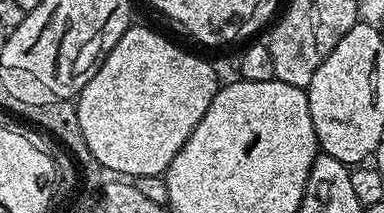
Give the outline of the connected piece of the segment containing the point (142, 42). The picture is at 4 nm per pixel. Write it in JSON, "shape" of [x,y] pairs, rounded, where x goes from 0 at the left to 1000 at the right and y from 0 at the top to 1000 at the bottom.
{"shape":[[[344,117],[336,122],[331,155],[313,178],[307,211],[297,211],[297,230],[286,230],[286,249],[271,263],[255,343],[245,343],[245,362],[234,362],[229,394],[208,423],[208,441],[195,469],[203,587],[214,587],[214,643],[224,643],[224,681],[234,700],[234,718],[258,756],[263,789],[273,808],[305,803],[313,817],[305,826],[313,831],[362,831],[367,822],[424,826],[438,798],[443,756],[453,756],[453,737],[469,714],[474,681],[484,681],[495,624],[505,624],[516,568],[526,568],[536,512],[547,512],[547,474],[563,451],[565,423],[563,333],[536,282],[518,277],[516,263],[497,258],[495,244],[477,239],[469,221],[456,221],[432,169],[414,164],[411,150],[393,146],[385,127],[354,127],[354,117]]]}

